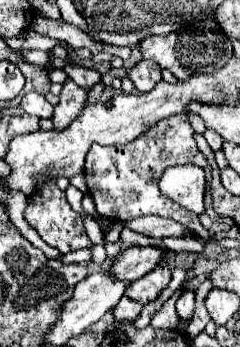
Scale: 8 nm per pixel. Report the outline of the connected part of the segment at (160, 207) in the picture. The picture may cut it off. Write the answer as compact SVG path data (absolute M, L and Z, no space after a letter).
M175 114L151 128L151 132L139 136L131 144L125 146L99 146L93 144L87 162L85 162L85 180L91 198L95 200L97 214L111 220L131 220L143 214L153 214L161 218L173 218L181 222L185 228L197 232L201 238L209 238L209 232L199 224L199 218L179 204L171 202L161 194L157 182L151 182L163 174L165 168L177 164L195 164L205 168L207 160L199 152L195 144L195 130L191 128L185 114Z

